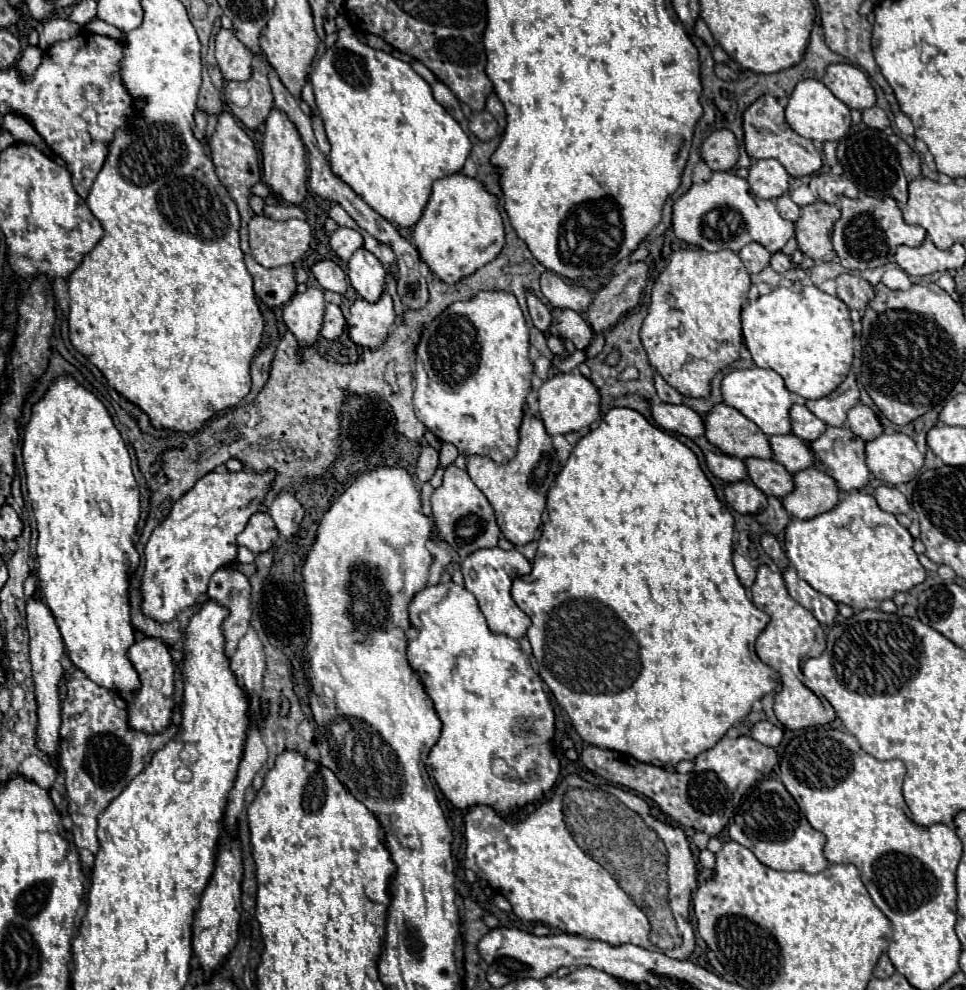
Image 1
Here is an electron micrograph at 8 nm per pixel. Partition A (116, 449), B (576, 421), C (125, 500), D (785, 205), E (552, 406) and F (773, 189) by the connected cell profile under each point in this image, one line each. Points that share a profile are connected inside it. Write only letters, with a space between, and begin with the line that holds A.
A C
B E
D
F

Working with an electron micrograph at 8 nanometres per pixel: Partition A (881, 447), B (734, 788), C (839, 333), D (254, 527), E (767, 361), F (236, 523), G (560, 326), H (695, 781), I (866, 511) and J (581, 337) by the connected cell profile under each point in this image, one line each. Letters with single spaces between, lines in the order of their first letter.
A
B H
C E
D
F
G J
I

